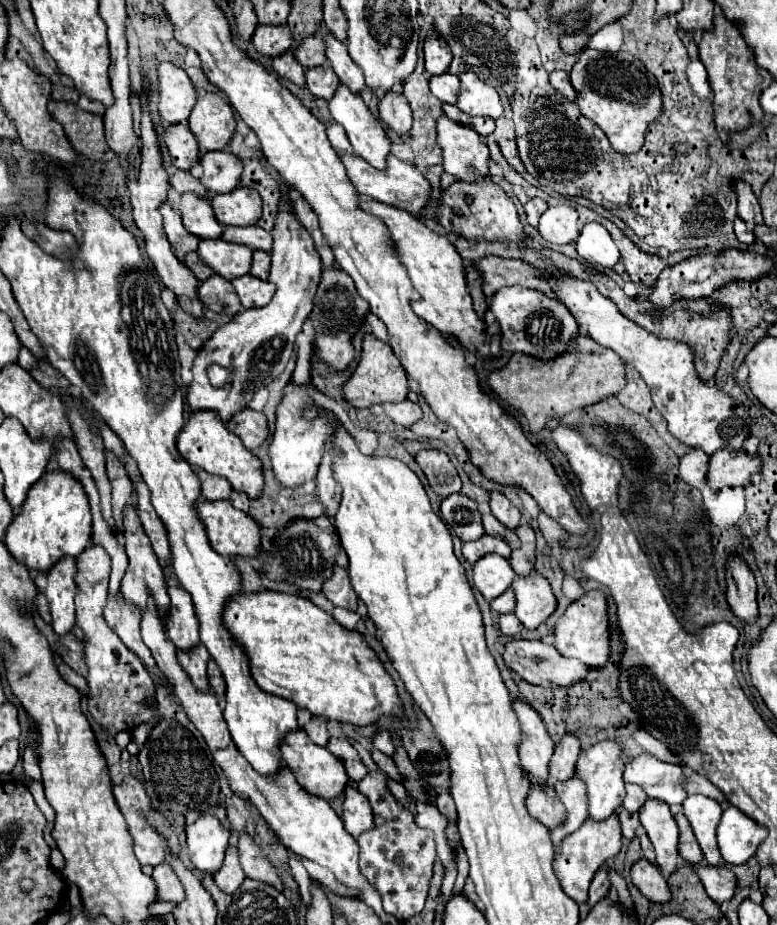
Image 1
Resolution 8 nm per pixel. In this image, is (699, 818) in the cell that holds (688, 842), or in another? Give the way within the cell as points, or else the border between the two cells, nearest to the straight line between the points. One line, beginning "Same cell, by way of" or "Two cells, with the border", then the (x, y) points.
Two cells, with the border (683, 812), (702, 849), (703, 858)

